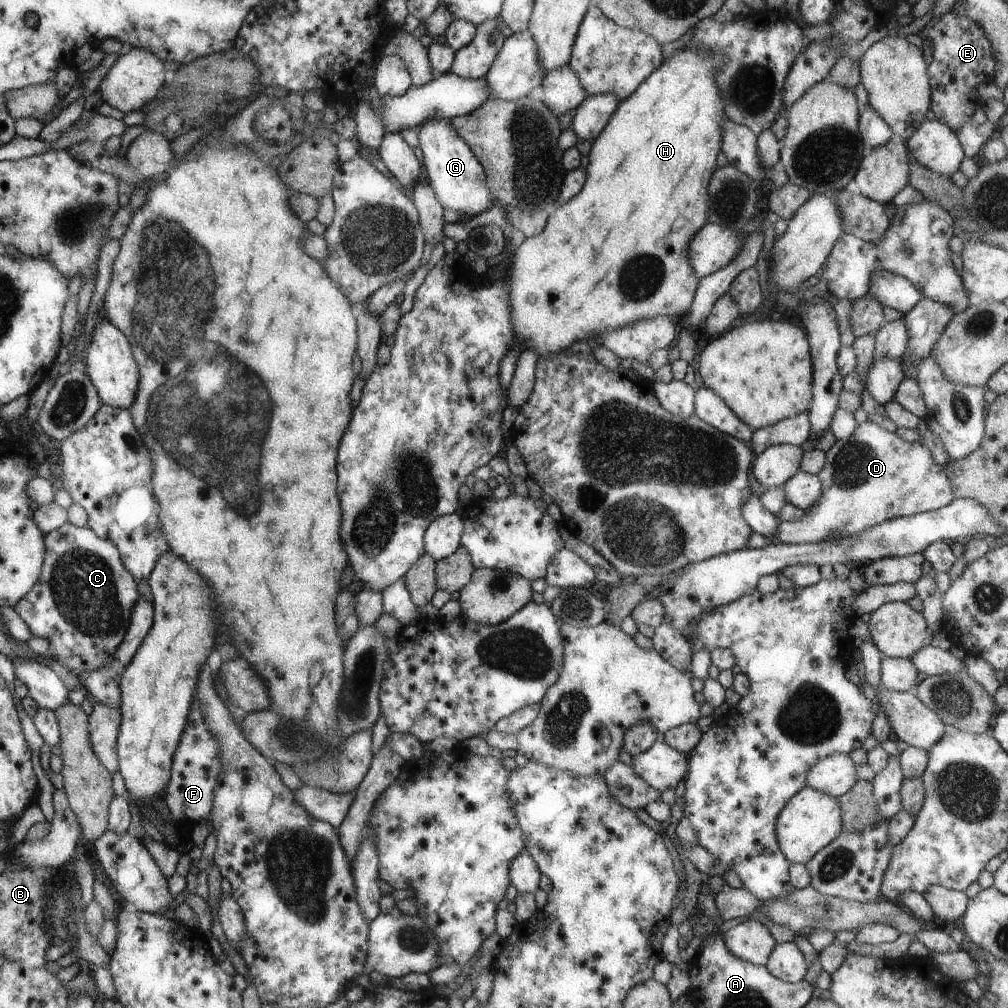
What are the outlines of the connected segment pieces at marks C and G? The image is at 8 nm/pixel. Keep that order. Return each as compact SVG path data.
M66 521L46 534L45 543L46 558L41 578L34 584L33 590L15 604L14 610L26 622L34 637L48 640L48 655L74 674L92 674L92 671L109 667L126 640L132 620L130 608L135 606L140 596L133 573L125 567L117 545L99 537L90 527L78 527Z
M430 119L417 129L417 133L424 156L424 181L432 187L437 201L444 210L450 209L475 217L499 205L487 184L484 166L472 152L469 144L453 129L450 120Z

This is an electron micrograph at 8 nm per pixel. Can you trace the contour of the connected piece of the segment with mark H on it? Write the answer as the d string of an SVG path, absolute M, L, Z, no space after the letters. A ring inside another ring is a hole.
M686 48L678 49L648 79L642 82L632 95L619 102L614 114L609 118L608 124L604 126L592 144L587 169L578 167L567 171L562 194L556 208L551 209L544 230L536 236L525 238L520 247L512 254L511 265L507 268L509 270L507 290L509 305L512 308L513 331L515 338L521 344L522 351L526 349L534 351L539 357L558 355L574 343L580 341L595 343L596 338L606 331L616 331L620 327L628 327L642 319L663 316L679 322L688 314L700 284L697 272L691 265L689 244L697 236L697 232L709 222L708 185L717 169L718 160L716 158L720 154L723 131L721 124L724 119L728 119L721 92L715 83L715 74L720 65L721 63L710 52L706 55Z

